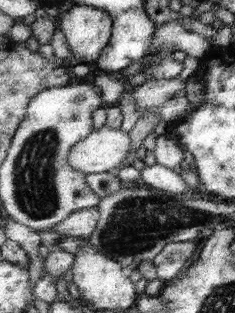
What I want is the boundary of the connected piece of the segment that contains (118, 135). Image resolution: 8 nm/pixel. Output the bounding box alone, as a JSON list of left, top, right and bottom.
[69,125,133,174]

